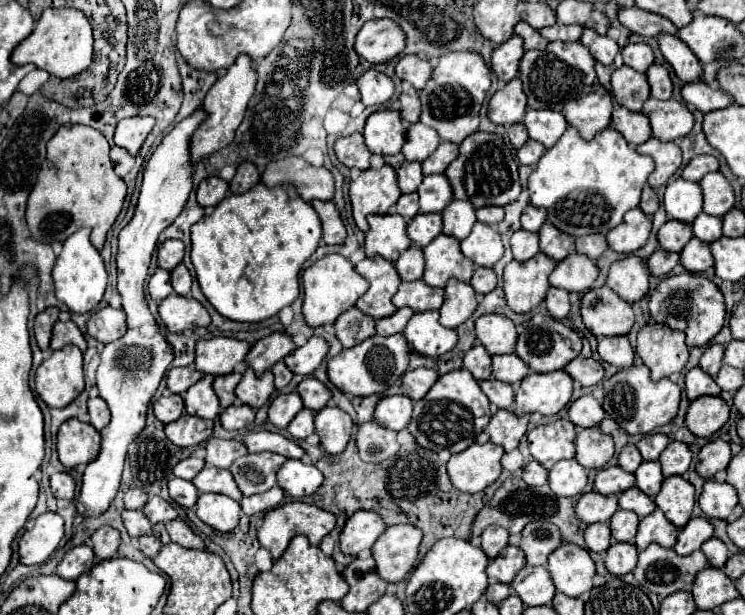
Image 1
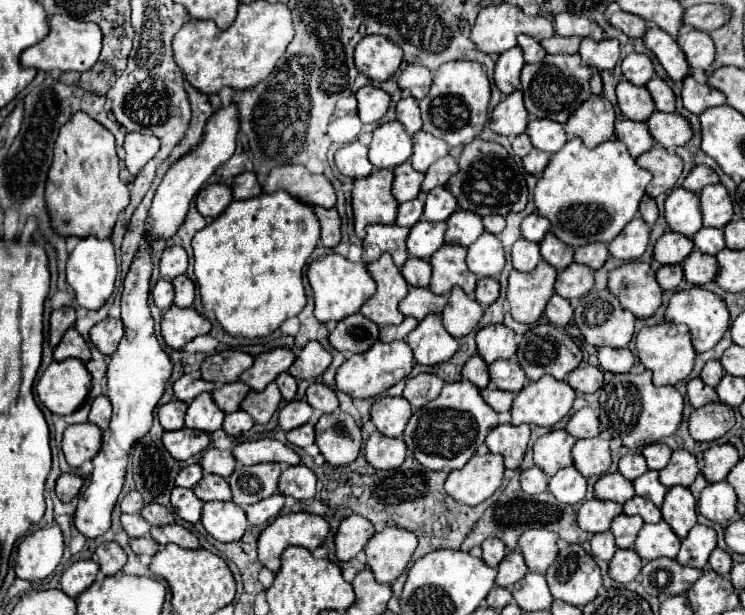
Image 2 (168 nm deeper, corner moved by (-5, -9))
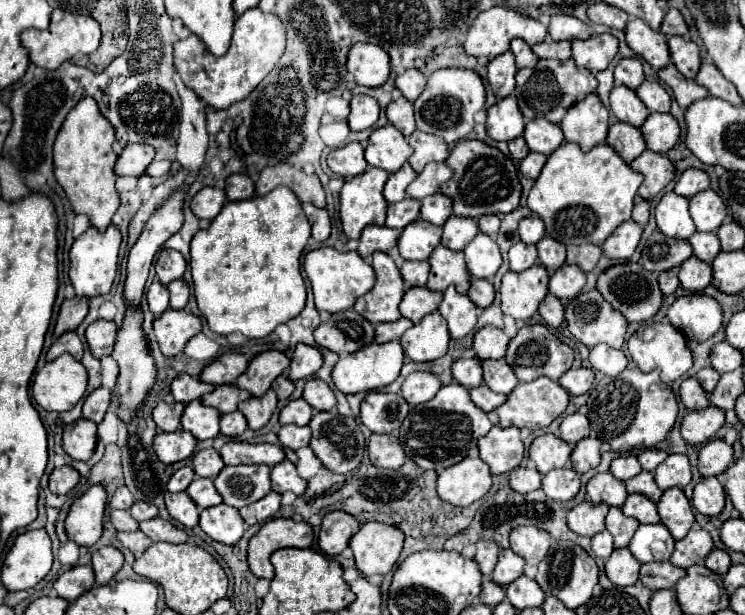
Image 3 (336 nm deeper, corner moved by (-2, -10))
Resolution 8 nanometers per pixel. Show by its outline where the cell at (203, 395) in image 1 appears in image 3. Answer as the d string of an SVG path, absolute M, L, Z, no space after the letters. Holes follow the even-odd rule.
M192 401L182 413L182 427L190 431L196 439L214 439L218 435L220 413L212 407L202 405L202 401Z

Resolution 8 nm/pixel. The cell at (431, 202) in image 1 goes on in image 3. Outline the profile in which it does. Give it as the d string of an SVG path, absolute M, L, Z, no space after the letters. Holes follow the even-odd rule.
M434 193L426 199L422 199L422 209L420 209L420 217L434 223L434 225L442 225L448 217L452 215L452 199L442 195L442 193Z

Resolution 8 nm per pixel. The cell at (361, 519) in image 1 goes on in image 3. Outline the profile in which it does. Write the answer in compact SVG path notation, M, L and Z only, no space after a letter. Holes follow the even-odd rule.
M332 511L322 519L322 531L318 543L326 555L340 555L348 547L348 539L360 529L360 521L344 511Z

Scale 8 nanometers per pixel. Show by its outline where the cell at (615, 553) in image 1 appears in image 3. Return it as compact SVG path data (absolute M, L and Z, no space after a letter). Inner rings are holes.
M614 549L606 561L606 577L618 587L634 585L638 581L638 571L640 563L628 549Z

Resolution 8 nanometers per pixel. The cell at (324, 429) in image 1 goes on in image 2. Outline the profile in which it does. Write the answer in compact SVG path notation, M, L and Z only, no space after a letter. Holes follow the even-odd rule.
M345 412L321 414L315 424L317 446L331 466L347 466L357 460L361 450L361 428Z

